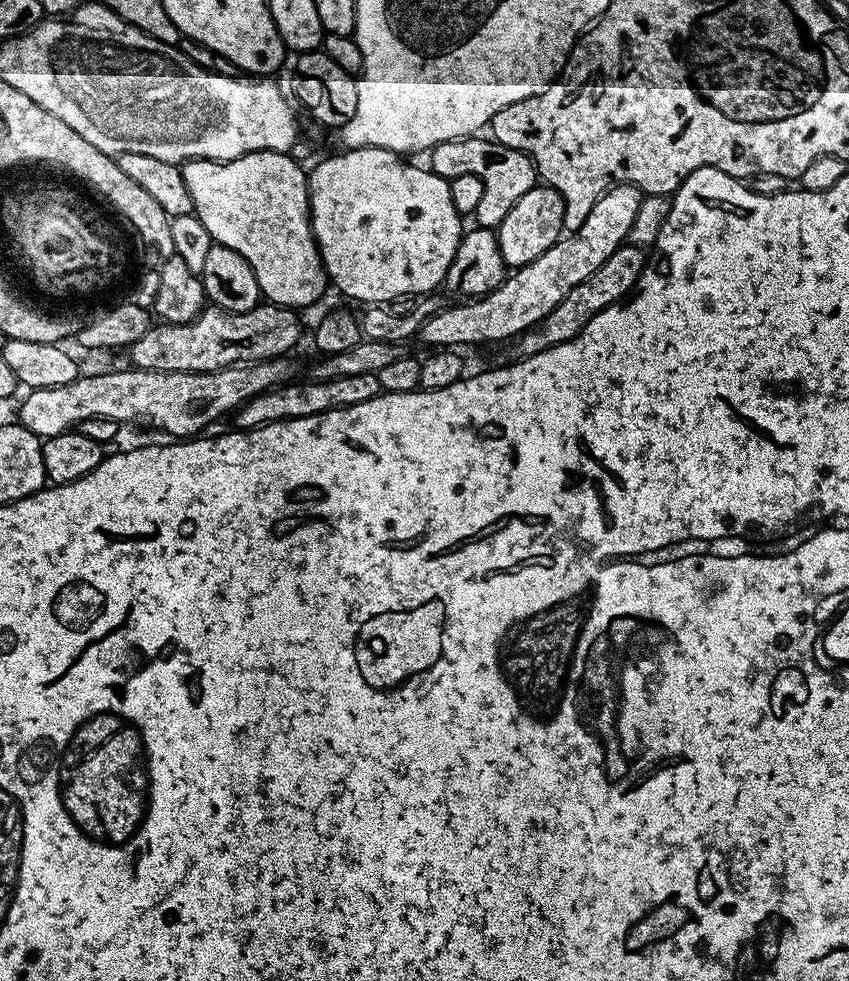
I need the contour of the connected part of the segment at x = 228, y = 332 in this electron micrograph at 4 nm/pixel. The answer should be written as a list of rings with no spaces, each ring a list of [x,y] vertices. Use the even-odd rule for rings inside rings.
[[[261,302],[249,312],[224,312],[215,306],[204,311],[185,324],[157,323],[148,329],[138,342],[130,346],[131,363],[137,368],[162,370],[163,372],[209,372],[231,364],[243,364],[250,360],[274,360],[277,356],[291,353],[291,348],[300,340],[300,320],[295,311],[281,308],[278,304]]]

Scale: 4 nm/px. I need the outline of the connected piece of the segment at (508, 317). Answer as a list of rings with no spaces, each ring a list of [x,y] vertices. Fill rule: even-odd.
[[[613,184],[608,191],[600,195],[598,202],[594,202],[594,210],[590,210],[586,222],[582,222],[576,232],[568,232],[557,240],[556,244],[550,246],[550,250],[546,250],[546,254],[539,256],[533,264],[515,269],[499,288],[488,295],[472,298],[467,302],[456,302],[460,304],[454,305],[453,308],[441,307],[420,327],[418,340],[429,344],[429,349],[432,350],[456,350],[461,347],[459,344],[488,344],[491,340],[508,339],[511,341],[519,337],[520,333],[537,327],[540,321],[546,318],[546,314],[550,314],[550,310],[554,310],[554,306],[558,306],[558,302],[562,302],[562,298],[566,298],[566,294],[570,294],[570,290],[578,286],[578,282],[586,282],[586,278],[590,278],[590,274],[594,274],[594,270],[598,270],[598,266],[602,266],[606,258],[610,258],[610,254],[614,254],[614,250],[618,250],[621,244],[627,241],[641,199],[640,189],[633,184]]]

